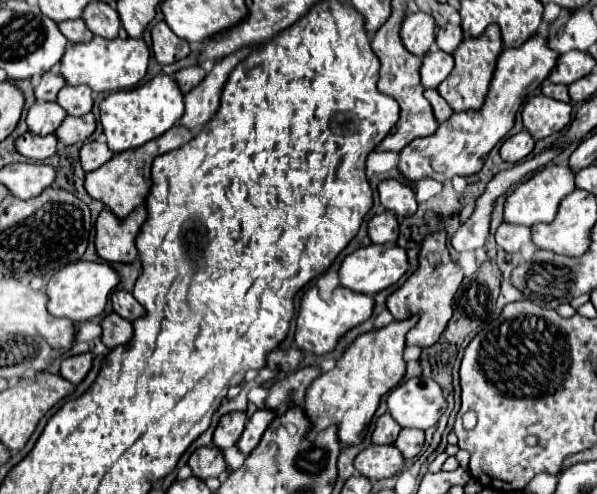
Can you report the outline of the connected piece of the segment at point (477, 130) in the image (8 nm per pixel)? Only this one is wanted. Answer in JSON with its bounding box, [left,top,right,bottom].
[400,34,560,182]

